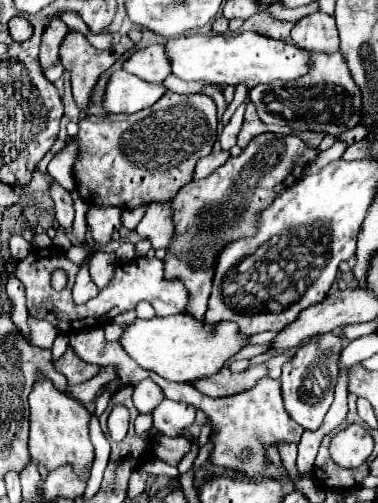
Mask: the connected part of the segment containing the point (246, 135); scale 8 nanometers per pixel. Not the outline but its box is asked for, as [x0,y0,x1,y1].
[237,105,271,149]

